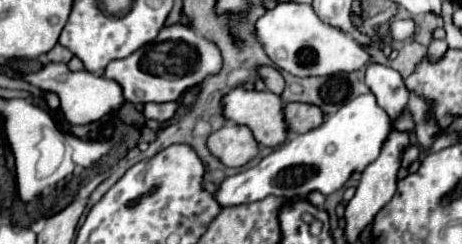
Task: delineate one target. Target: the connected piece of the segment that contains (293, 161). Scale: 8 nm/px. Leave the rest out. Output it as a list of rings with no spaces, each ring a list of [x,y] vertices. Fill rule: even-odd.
[[[372,92],[362,94],[346,102],[336,114],[326,116],[318,128],[298,134],[286,144],[272,150],[254,168],[248,168],[240,174],[226,178],[214,192],[214,200],[222,208],[226,208],[226,206],[258,202],[264,200],[266,196],[294,198],[294,196],[306,196],[310,192],[320,192],[328,196],[338,188],[342,188],[352,176],[352,172],[362,172],[370,162],[374,162],[380,156],[382,146],[392,130],[412,132],[414,126],[416,124],[408,108],[404,108],[402,114],[396,120],[392,120],[378,106],[376,96]]]

